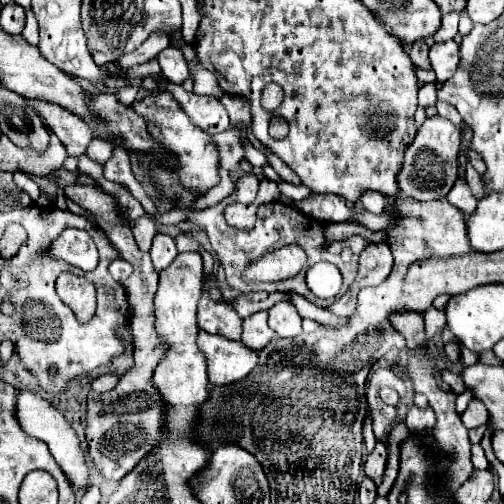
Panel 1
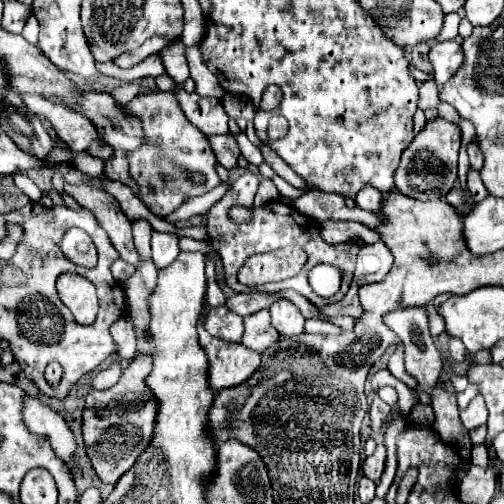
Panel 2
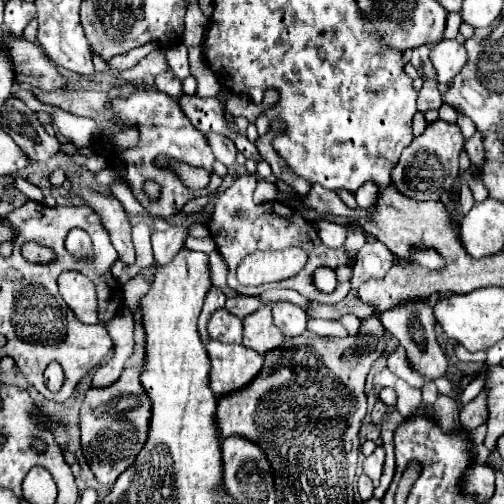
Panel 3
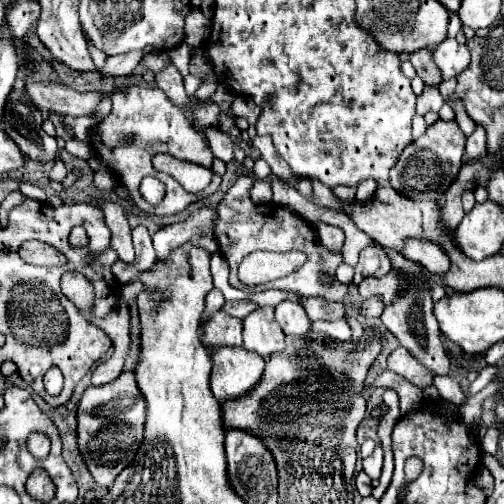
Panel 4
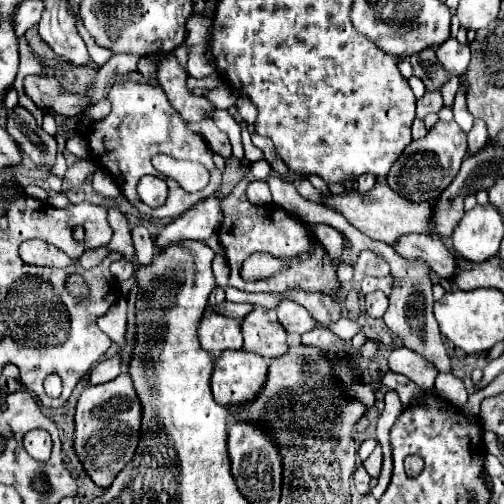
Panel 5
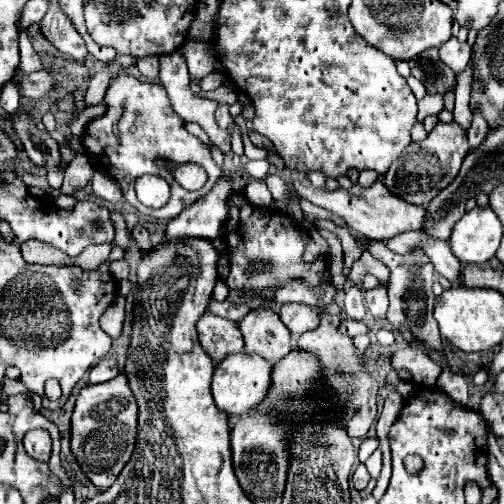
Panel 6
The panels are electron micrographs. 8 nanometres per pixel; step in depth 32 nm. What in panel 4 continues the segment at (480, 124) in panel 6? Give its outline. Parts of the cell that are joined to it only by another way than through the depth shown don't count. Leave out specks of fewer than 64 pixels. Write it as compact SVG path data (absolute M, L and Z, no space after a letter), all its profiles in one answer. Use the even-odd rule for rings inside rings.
M476 124L474 132L468 136L466 142L466 158L478 158L484 150L486 150L486 132L484 128L480 128L480 124Z

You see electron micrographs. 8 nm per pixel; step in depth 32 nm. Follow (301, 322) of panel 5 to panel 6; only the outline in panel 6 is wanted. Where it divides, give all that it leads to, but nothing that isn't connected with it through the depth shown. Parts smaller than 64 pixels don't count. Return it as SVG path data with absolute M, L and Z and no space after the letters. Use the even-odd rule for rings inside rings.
M284 304L280 308L280 318L290 328L292 334L300 336L320 326L320 308L306 304Z

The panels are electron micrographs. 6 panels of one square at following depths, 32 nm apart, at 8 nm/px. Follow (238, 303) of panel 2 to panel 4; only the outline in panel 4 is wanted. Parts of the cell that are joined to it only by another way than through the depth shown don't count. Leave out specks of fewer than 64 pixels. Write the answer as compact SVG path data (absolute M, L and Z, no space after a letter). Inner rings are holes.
M224 302L224 306L220 308L222 312L226 312L228 316L234 316L234 318L246 318L252 310L256 310L258 306L254 302Z

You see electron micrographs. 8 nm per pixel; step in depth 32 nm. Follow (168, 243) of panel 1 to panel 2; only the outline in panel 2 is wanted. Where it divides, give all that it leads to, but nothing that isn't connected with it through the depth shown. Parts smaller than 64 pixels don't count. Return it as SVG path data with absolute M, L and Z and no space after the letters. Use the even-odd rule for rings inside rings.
M154 232L152 234L152 260L156 268L166 268L174 262L180 252L180 236L172 232Z

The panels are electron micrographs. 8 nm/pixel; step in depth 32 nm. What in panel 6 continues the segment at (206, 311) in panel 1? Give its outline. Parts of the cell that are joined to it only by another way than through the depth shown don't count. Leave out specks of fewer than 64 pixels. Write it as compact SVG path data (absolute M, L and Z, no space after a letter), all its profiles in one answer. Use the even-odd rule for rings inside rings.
M204 314L198 324L198 338L202 348L210 354L210 358L218 364L228 354L238 354L244 348L244 340L240 336L238 324L214 314Z

